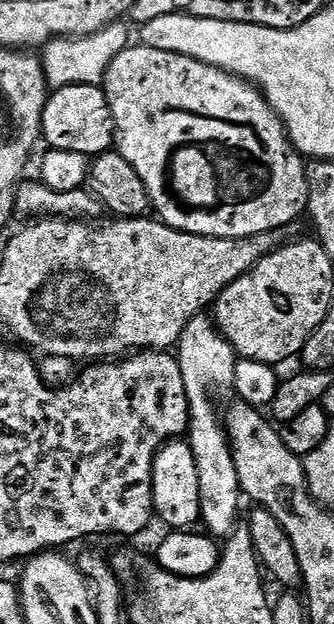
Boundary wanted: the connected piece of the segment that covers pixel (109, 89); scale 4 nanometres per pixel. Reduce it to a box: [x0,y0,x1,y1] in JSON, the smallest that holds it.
[103,44,309,238]

